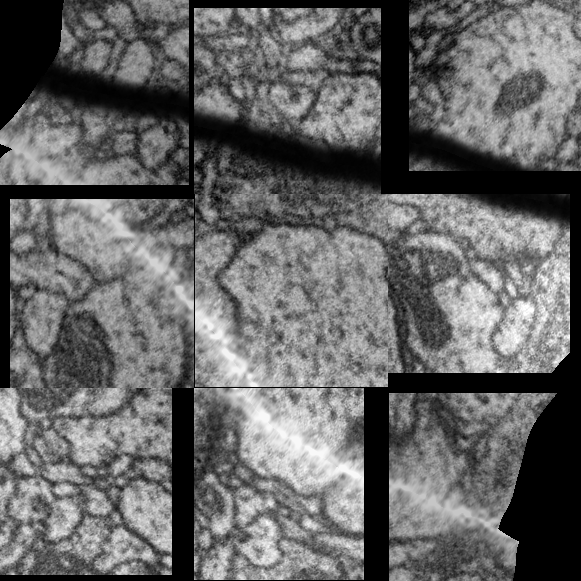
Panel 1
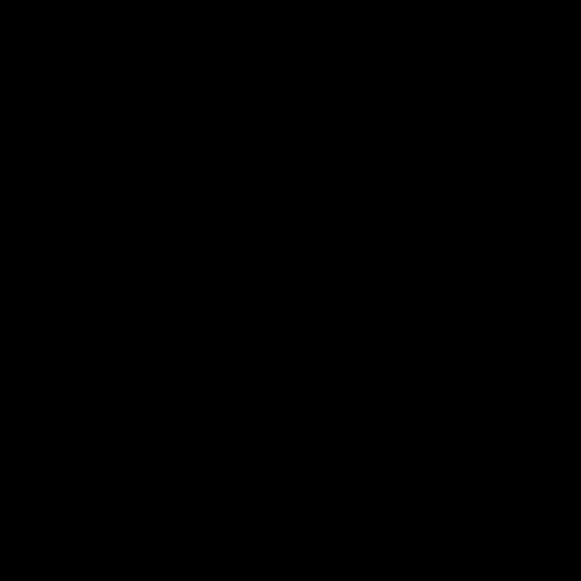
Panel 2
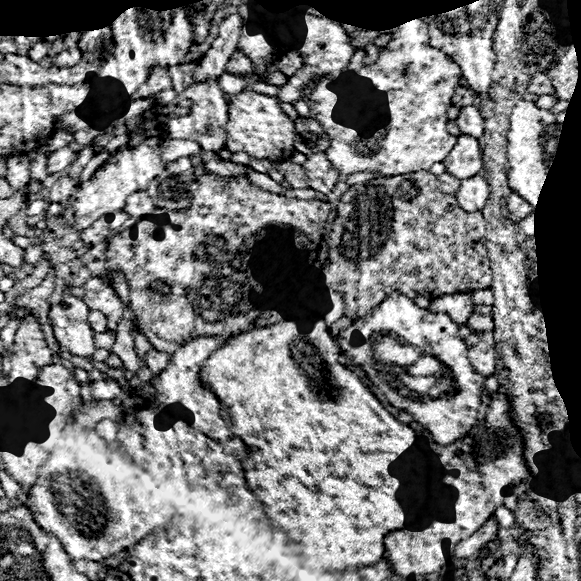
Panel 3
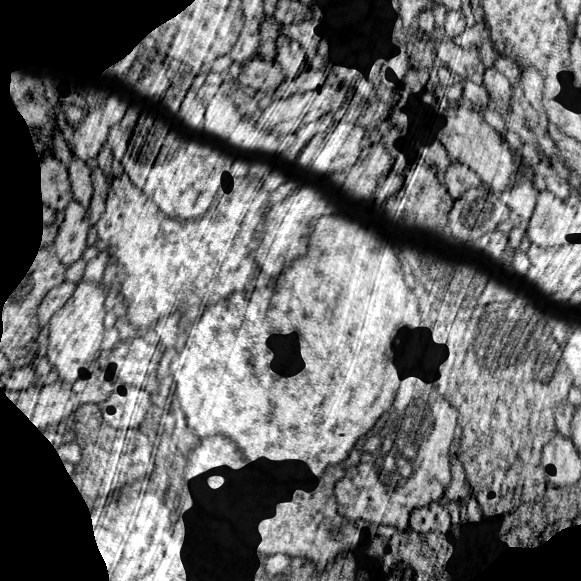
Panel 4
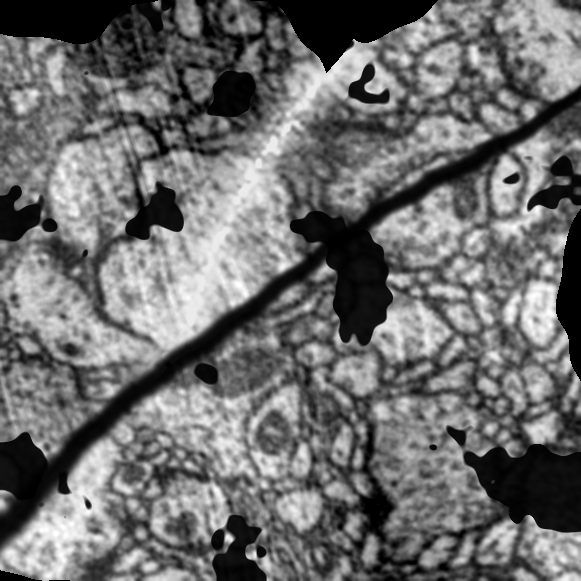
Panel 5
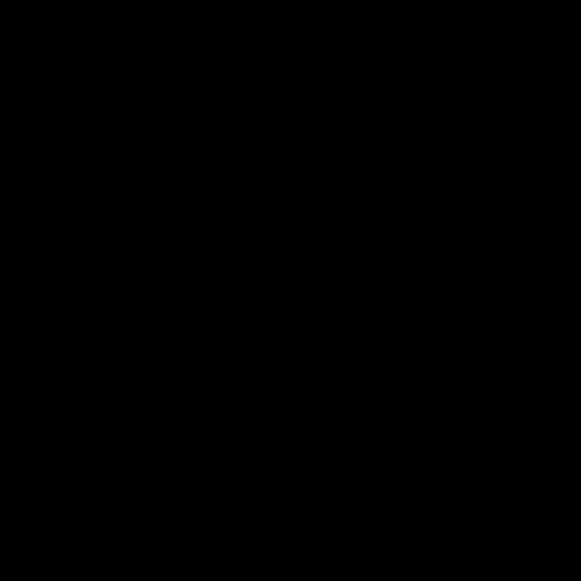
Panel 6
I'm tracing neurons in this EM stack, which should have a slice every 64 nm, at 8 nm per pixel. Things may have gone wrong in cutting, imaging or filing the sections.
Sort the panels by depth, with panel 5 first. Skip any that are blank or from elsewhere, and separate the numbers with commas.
5, 1, 4, 3

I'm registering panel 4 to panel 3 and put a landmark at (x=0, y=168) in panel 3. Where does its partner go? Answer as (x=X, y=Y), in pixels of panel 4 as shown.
(x=470, y=19)

